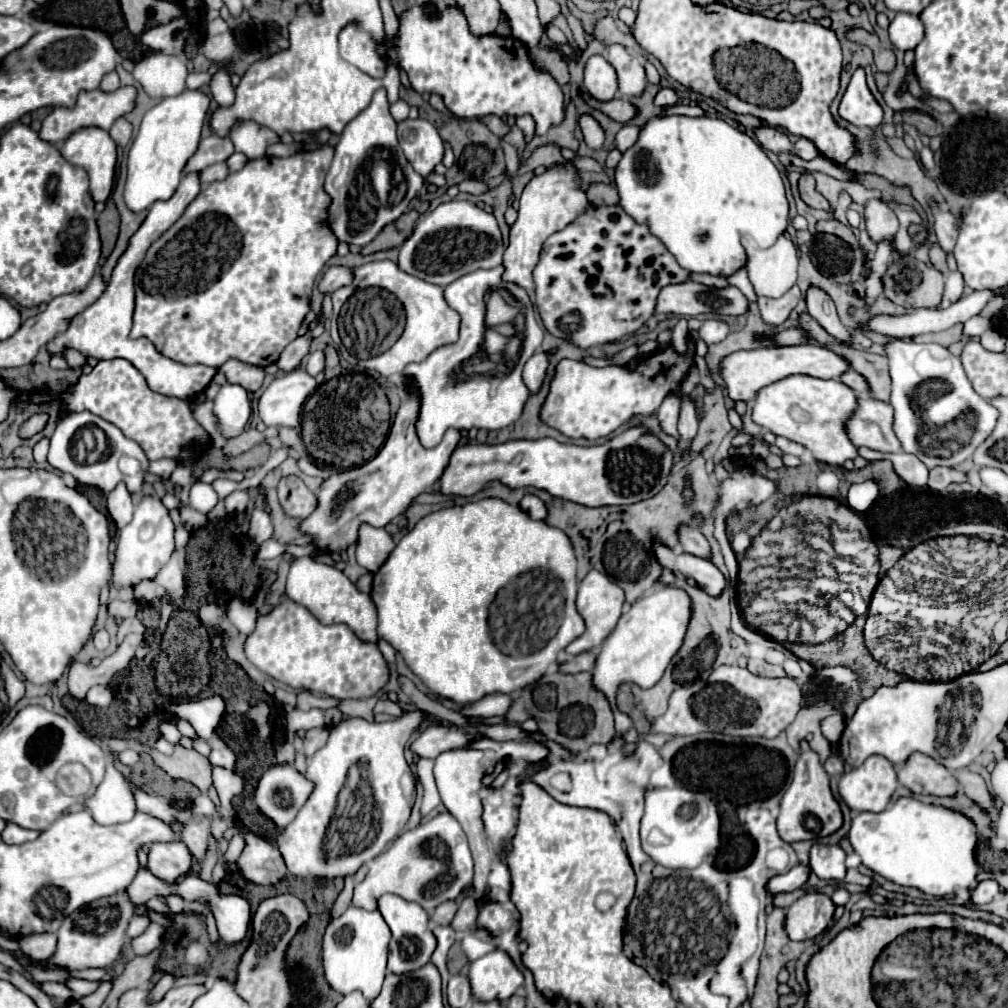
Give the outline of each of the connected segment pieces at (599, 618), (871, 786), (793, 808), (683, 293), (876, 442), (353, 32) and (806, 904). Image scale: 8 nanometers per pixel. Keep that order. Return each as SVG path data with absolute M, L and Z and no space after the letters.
M590 570L586 574L586 578L580 582L578 598L576 598L576 608L578 608L578 614L586 622L586 632L580 638L576 638L572 644L568 644L566 654L576 656L576 654L582 654L582 652L588 652L588 650L594 650L596 646L600 646L614 630L614 626L622 614L622 604L624 604L624 590L618 584L614 584L610 578L606 578L606 574L602 574L598 570Z
M870 756L862 766L840 778L838 792L848 808L858 812L882 812L898 786L894 766L882 756Z
M802 742L802 754L796 762L794 770L794 782L786 790L782 802L780 802L780 816L778 816L778 832L784 842L798 842L798 840L820 840L836 830L842 828L844 816L830 792L828 774L822 768L818 756L810 750L808 742Z
M688 280L682 284L662 288L656 310L676 316L700 316L700 314L742 316L748 312L748 300L734 286L718 290Z
M858 396L854 414L846 420L846 434L854 446L866 446L878 452L900 452L902 444L894 434L894 410L888 402Z
M354 24L346 26L340 36L340 54L354 66L358 66L362 72L380 78L386 70L386 60L376 52L374 40L370 34L358 30Z
M804 894L786 912L784 930L790 940L814 940L832 922L834 902L826 894Z

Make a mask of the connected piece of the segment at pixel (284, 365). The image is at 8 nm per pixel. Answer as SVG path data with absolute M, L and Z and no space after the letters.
M310 332L302 338L296 338L294 342L290 342L284 352L278 358L278 368L282 368L284 372L292 372L294 368L298 368L298 364L304 360L304 356L310 350Z

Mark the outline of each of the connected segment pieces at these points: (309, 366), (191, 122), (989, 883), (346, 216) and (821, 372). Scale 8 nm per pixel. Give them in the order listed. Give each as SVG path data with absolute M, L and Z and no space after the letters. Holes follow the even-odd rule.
M316 350L316 352L310 353L310 356L307 357L306 360L306 370L312 374L312 376L316 376L323 372L325 367L325 356L324 352L320 350ZM314 370L314 372L312 372Z
M186 88L178 96L162 98L150 108L140 124L140 130L128 152L128 176L124 186L124 202L132 212L148 210L158 200L170 200L176 192L182 170L196 152L200 132L210 110L210 96L202 90Z
M984 880L977 884L977 886L972 890L972 902L976 906L982 906L982 904L987 904L998 894L998 884L995 880Z
M378 88L370 106L344 128L336 144L334 162L324 184L326 192L332 196L328 224L340 242L366 246L384 226L406 212L410 200L418 196L422 186L424 178L414 172L398 146L396 122L390 114L386 90Z
M804 344L804 346L782 346L782 348L754 348L754 350L740 350L724 356L720 360L720 376L726 384L728 398L738 402L750 402L760 388L778 382L792 374L810 374L814 378L824 380L838 380L846 370L850 370L850 362L840 354L834 354L830 348L818 344Z

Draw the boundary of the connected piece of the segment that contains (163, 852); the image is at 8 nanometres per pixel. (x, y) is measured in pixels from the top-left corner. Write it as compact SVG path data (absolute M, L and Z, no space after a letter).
M180 840L166 844L152 844L148 852L148 868L150 872L164 882L178 882L178 878L188 876L192 862L192 854L188 846Z

